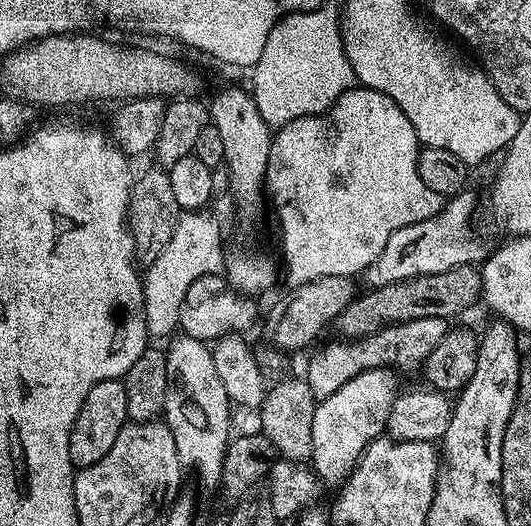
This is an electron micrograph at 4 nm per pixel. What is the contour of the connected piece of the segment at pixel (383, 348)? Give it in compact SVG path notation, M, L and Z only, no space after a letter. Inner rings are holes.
M421 318L411 322L383 325L381 330L368 335L367 338L330 342L323 350L316 351L306 366L304 377L308 388L312 388L315 399L321 400L332 396L336 388L348 384L352 376L360 376L360 372L365 370L381 366L397 368L399 371L414 370L417 366L419 369L432 352L432 348L436 348L438 341L446 334L447 329L448 322L445 318Z

